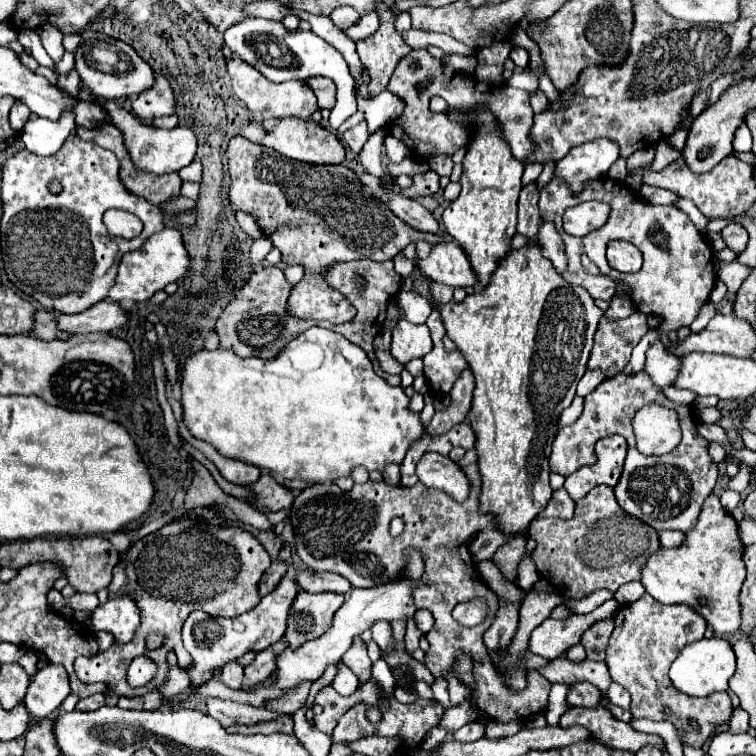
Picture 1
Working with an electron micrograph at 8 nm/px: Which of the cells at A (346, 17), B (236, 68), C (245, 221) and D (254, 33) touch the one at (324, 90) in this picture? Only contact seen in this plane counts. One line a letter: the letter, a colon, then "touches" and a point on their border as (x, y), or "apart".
A: apart
B: touches (312, 91)
C: apart
D: touches (332, 81)

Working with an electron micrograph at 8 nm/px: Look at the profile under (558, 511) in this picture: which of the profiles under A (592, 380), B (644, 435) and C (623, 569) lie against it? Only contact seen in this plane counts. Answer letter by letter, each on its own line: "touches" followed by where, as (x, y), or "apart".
A: apart
B: apart
C: touches (560, 517)

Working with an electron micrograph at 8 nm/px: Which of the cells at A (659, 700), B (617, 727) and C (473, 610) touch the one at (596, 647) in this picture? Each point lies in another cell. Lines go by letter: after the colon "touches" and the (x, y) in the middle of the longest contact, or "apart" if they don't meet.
A: touches (610, 637)
B: apart
C: apart

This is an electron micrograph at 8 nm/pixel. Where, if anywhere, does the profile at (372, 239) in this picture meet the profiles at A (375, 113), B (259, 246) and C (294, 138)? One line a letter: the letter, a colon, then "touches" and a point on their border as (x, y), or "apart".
A: apart
B: touches (270, 241)
C: touches (298, 160)

